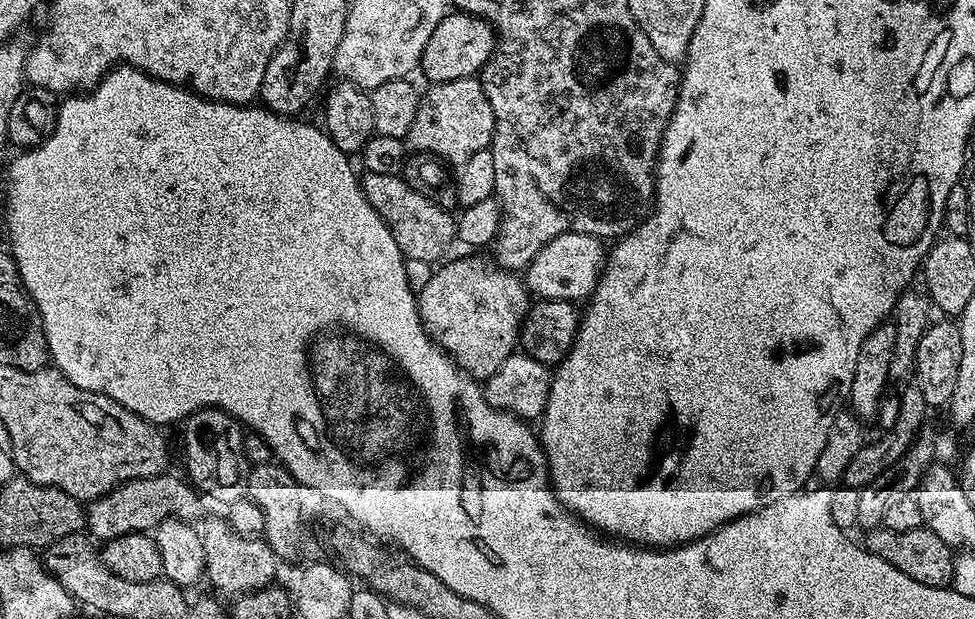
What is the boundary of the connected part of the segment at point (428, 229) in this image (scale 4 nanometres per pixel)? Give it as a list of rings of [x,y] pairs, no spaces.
[[[364,172],[362,187],[370,206],[378,210],[382,222],[386,222],[390,234],[394,234],[394,242],[398,242],[405,257],[421,259],[432,264],[439,261],[441,259],[439,256],[456,240],[456,222],[453,213],[450,214],[442,205],[435,204],[430,197],[423,196],[428,194],[419,187],[411,188],[402,177],[400,174],[391,176]]]

